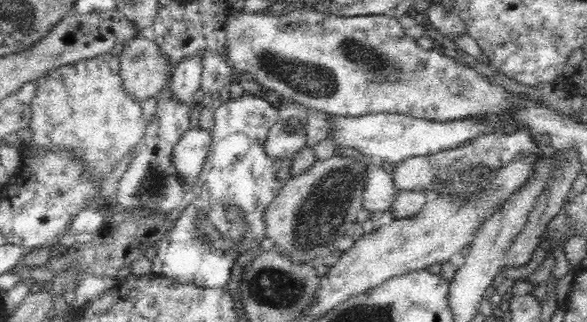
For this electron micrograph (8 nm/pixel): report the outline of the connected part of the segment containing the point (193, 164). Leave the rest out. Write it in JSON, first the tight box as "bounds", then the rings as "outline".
{"bounds":[174,127,212,187],"outline":[[[192,127],[174,147],[174,164],[191,187],[200,173],[212,147],[212,130]]]}

